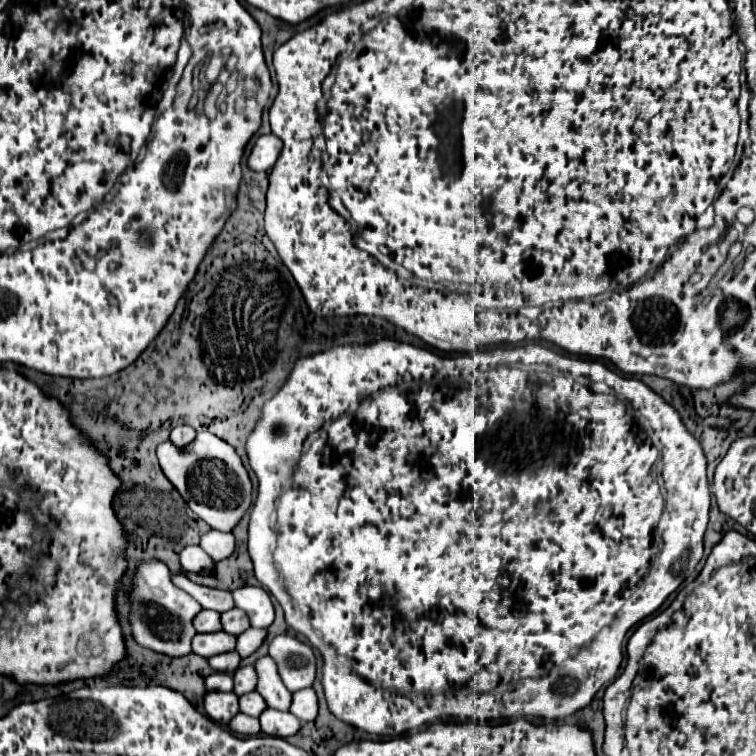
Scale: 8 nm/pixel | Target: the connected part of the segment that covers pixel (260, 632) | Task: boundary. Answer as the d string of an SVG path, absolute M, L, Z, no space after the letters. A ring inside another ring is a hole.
M254 627L246 629L246 631L238 637L236 651L238 651L242 657L252 655L252 653L254 653L262 643L264 643L266 635L268 635L268 631L266 631L266 629L254 629Z

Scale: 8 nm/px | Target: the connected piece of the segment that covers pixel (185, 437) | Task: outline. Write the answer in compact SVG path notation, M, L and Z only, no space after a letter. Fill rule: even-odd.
M184 425L184 427L175 427L172 429L169 440L176 447L186 447L192 439L196 437L196 431L192 429L192 427L188 427L188 425Z

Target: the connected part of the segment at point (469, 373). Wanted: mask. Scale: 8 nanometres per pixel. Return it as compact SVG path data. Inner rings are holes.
M382 339L382 341L370 343L370 345L332 347L324 353L300 357L296 361L288 381L284 383L284 387L264 405L262 419L256 425L254 433L248 437L246 451L248 451L250 467L254 469L254 473L258 475L258 481L260 481L258 499L250 509L250 527L248 527L248 553L254 563L256 579L262 583L264 589L270 589L268 593L272 593L278 599L278 603L284 609L286 623L294 631L306 635L308 643L322 653L322 657L324 657L322 685L324 685L326 703L328 703L332 715L352 727L358 727L366 733L374 733L380 737L398 737L404 733L414 733L414 731L426 729L434 721L462 721L462 719L504 721L504 719L518 719L518 717L526 717L526 719L540 717L540 719L556 721L556 719L572 715L574 711L586 707L604 683L614 681L614 677L620 669L620 663L622 663L622 641L624 641L628 629L651 616L656 609L660 609L660 605L666 601L666 597L672 595L688 577L692 577L698 561L702 559L704 554L704 535L708 527L710 512L710 484L707 478L706 457L702 453L700 443L682 425L676 409L670 407L668 403L664 403L664 399L660 395L656 395L650 387L646 387L638 379L620 377L620 375L612 373L610 369L606 369L599 360L554 353L553 350L539 342L506 346L505 348L497 346L488 351L447 356L436 354L425 347L398 343L392 339ZM322 427L324 427L324 431L320 433L320 437L316 441L312 441L312 445L306 453L302 453L302 447L304 447L304 441L308 439L308 435L322 429Z

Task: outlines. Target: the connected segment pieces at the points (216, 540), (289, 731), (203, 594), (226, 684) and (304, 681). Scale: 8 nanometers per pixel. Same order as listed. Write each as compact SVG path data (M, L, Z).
M208 531L208 535L204 535L200 539L200 547L216 561L220 559L228 559L228 555L232 555L232 551L236 549L236 541L232 533L222 533L222 531Z
M266 709L260 715L260 723L262 723L262 733L272 737L290 737L296 735L302 727L302 721L296 719L296 715L276 709Z
M184 573L172 575L172 581L184 589L188 595L192 595L204 609L212 609L218 613L230 611L234 607L234 599L230 591L220 591L220 589L212 589L212 587L204 587L198 583L192 583Z
M212 673L206 679L206 689L208 691L234 691L232 675L228 675L228 673Z
M278 635L270 643L270 657L276 659L280 677L292 693L312 687L316 679L316 655L308 643L296 637Z

